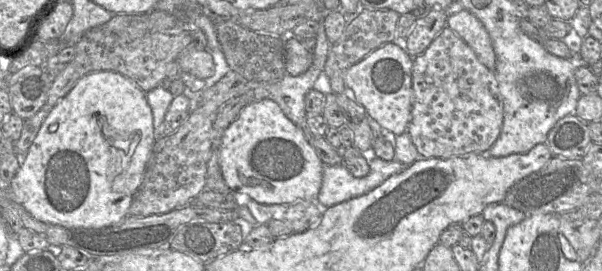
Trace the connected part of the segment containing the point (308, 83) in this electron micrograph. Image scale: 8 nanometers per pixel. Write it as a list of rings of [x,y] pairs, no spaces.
[[[319,27],[315,35],[316,45],[312,51],[312,64],[309,69],[298,76],[286,73],[284,78],[271,85],[260,86],[254,91],[254,101],[271,99],[275,101],[283,113],[306,133],[311,133],[307,123],[305,110],[306,94],[313,89],[315,80],[324,70],[325,62],[331,47],[326,31]]]

